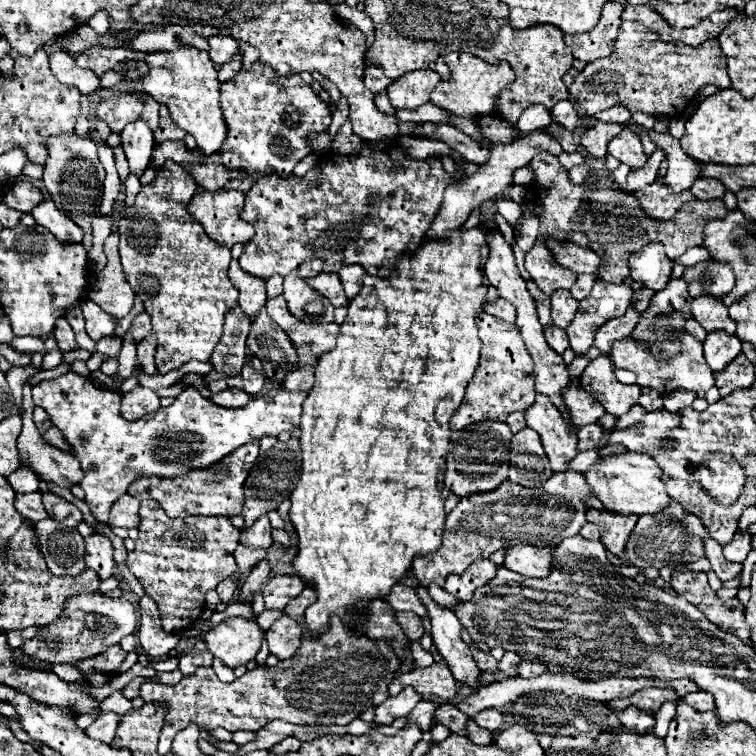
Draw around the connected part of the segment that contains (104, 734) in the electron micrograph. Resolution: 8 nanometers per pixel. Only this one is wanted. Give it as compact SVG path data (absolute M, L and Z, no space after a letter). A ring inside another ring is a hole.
M101 712L97 716L97 720L85 728L85 734L91 736L93 740L99 740L99 742L105 742L105 744L111 744L113 736L115 736L115 728L119 724L119 714L113 714L113 712Z

